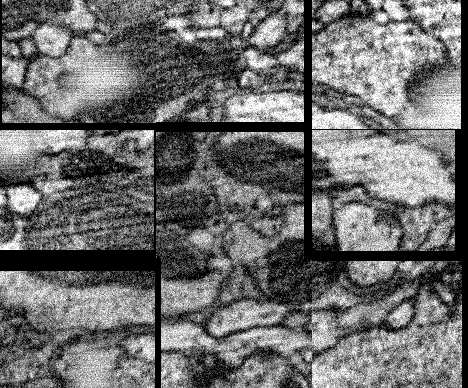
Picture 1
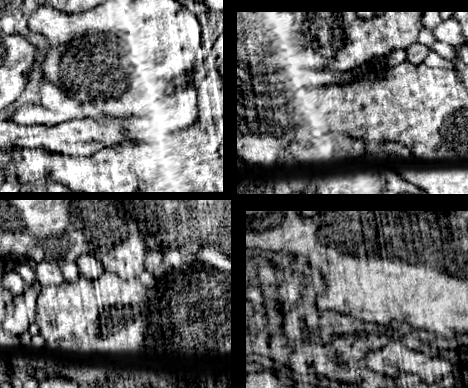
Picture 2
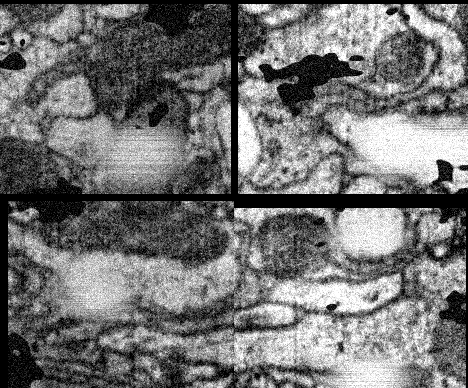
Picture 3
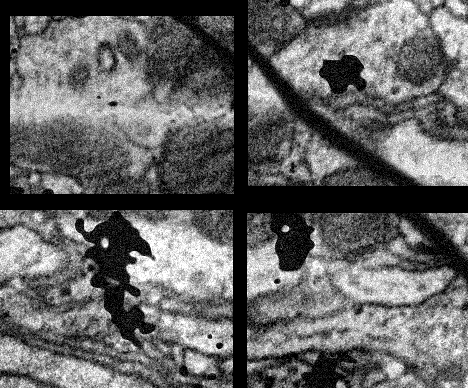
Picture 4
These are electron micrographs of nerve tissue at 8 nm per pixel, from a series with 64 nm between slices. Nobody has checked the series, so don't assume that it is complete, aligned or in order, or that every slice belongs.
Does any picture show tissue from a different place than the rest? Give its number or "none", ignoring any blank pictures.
none

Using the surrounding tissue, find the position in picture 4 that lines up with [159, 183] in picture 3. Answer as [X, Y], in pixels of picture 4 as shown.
[218, 166]

